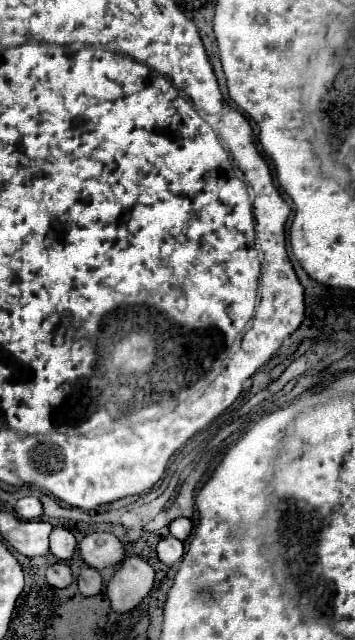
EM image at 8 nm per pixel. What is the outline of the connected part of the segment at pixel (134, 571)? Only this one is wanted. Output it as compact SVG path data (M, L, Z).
M126 556L114 570L106 586L106 594L116 612L136 608L154 586L154 570L140 556Z

